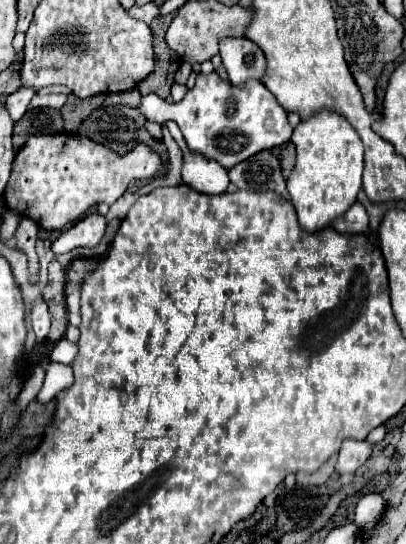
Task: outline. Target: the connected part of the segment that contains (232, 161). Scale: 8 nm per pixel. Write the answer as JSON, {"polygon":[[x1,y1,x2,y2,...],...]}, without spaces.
{"polygon":[[216,72,198,74,196,86,188,90,178,104,170,104,154,94,148,94,142,96,138,108,150,122,166,124,168,120,174,120,180,126,190,150,216,160,226,170,262,150,286,144,294,130,288,124,288,112,278,106,276,98,262,82,250,80,242,86,234,86,222,80]]}

